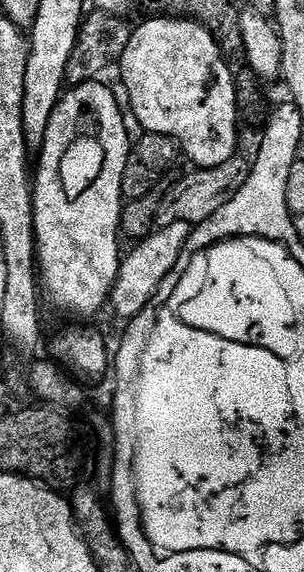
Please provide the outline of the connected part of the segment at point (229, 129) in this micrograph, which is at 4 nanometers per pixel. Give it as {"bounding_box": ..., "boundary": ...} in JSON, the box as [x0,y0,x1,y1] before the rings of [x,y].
{"bounding_box":[120,16,240,170],"boundary":[[[150,16],[133,27],[128,48],[120,63],[122,82],[130,97],[129,113],[148,134],[162,134],[180,147],[181,153],[194,161],[195,167],[207,170],[224,164],[239,153],[238,102],[240,91],[236,85],[235,71],[230,71],[228,61],[218,42],[198,22],[189,18],[159,18]]]}

